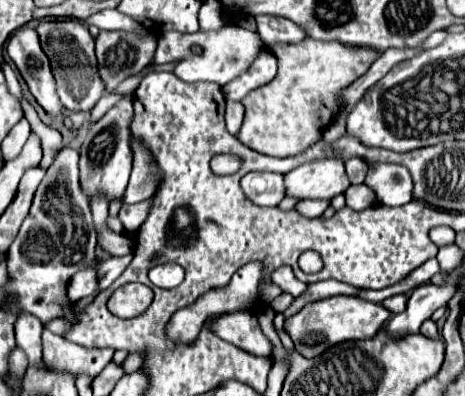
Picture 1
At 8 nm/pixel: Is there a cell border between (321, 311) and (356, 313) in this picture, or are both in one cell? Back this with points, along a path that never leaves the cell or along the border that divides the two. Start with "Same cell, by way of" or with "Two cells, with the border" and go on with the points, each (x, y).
Same cell, by way of (343, 328)

